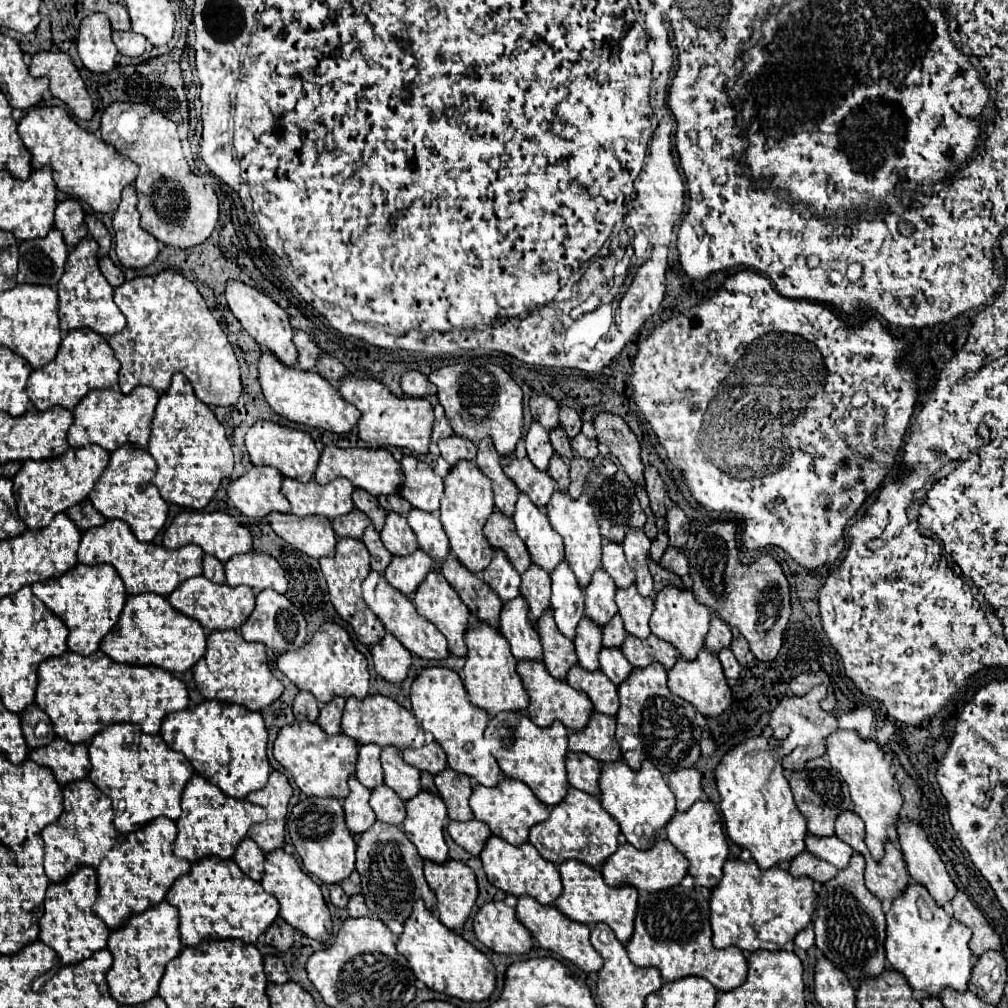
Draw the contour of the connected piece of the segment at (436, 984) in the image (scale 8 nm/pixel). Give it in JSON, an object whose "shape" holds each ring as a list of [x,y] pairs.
{"shape":[[[416,901],[410,919],[404,923],[404,933],[398,941],[398,953],[408,959],[410,969],[428,989],[456,997],[462,1001],[488,1001],[496,989],[496,971],[484,953],[464,941],[460,935],[444,927],[438,917]]]}

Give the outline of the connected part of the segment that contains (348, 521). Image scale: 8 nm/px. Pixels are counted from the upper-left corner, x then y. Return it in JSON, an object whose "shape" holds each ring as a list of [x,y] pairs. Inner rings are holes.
{"shape":[[[354,509],[350,515],[344,515],[344,517],[338,517],[332,521],[332,527],[340,539],[342,537],[360,539],[368,525],[370,525],[370,519],[364,513],[360,513],[358,509]]]}

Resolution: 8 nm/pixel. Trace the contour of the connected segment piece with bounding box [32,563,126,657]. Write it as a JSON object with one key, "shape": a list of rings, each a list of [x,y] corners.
{"shape":[[[76,565],[74,569],[66,571],[58,579],[48,579],[44,583],[34,583],[32,593],[60,619],[64,619],[70,635],[68,635],[68,649],[78,655],[92,655],[104,635],[112,631],[112,627],[120,619],[120,611],[126,603],[126,591],[120,575],[112,565]]]}

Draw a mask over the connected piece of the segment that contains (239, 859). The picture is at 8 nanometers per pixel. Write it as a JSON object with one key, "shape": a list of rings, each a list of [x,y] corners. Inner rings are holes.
{"shape":[[[246,837],[238,845],[238,849],[236,849],[236,853],[234,853],[232,859],[236,861],[236,865],[250,879],[254,879],[254,881],[262,879],[262,875],[264,875],[264,851],[260,851],[260,847],[250,837]]]}

